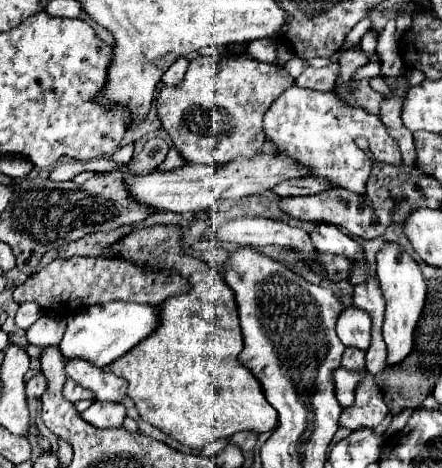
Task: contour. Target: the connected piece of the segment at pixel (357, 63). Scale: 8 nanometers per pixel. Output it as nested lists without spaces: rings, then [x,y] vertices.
[[[346,49],[346,53],[340,55],[340,75],[338,75],[338,85],[348,85],[352,81],[352,73],[366,65],[368,59],[364,55],[364,51],[360,49]]]

